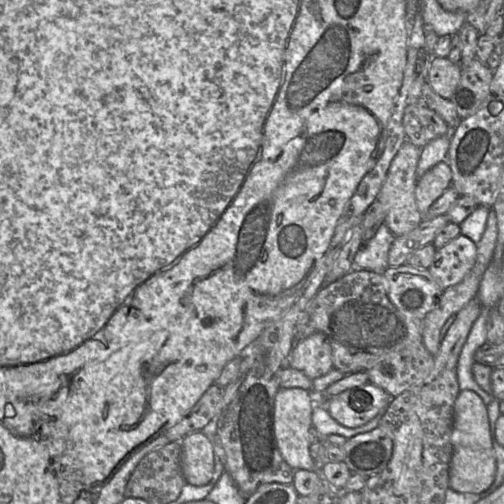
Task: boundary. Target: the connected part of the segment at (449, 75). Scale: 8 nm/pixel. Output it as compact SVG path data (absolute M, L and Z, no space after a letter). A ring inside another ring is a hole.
M436 57L432 59L427 81L438 95L450 99L456 91L461 76L460 64L455 64L446 57Z

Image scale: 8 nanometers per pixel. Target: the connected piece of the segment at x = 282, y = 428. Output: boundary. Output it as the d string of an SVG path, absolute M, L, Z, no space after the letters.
M282 388L274 400L273 425L278 449L286 463L294 470L315 470L315 461L309 452L309 429L312 426L314 394L303 388Z

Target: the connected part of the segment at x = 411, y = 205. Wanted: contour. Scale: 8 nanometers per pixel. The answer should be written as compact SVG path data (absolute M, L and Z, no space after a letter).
M405 141L392 160L386 178L382 184L377 199L385 207L385 221L394 236L401 236L415 229L423 220L423 215L417 208L415 188L418 181L417 165L422 148Z

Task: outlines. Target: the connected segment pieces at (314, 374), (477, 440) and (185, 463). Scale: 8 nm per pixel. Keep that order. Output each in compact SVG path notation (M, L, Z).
M315 332L295 342L288 366L302 371L311 379L323 376L333 368L332 351L327 337Z
M471 390L460 391L455 401L451 444L453 452L449 468L449 488L460 493L472 494L487 490L495 479L496 460L487 405Z
M194 431L181 440L181 467L185 481L203 486L214 473L214 442L202 431Z

